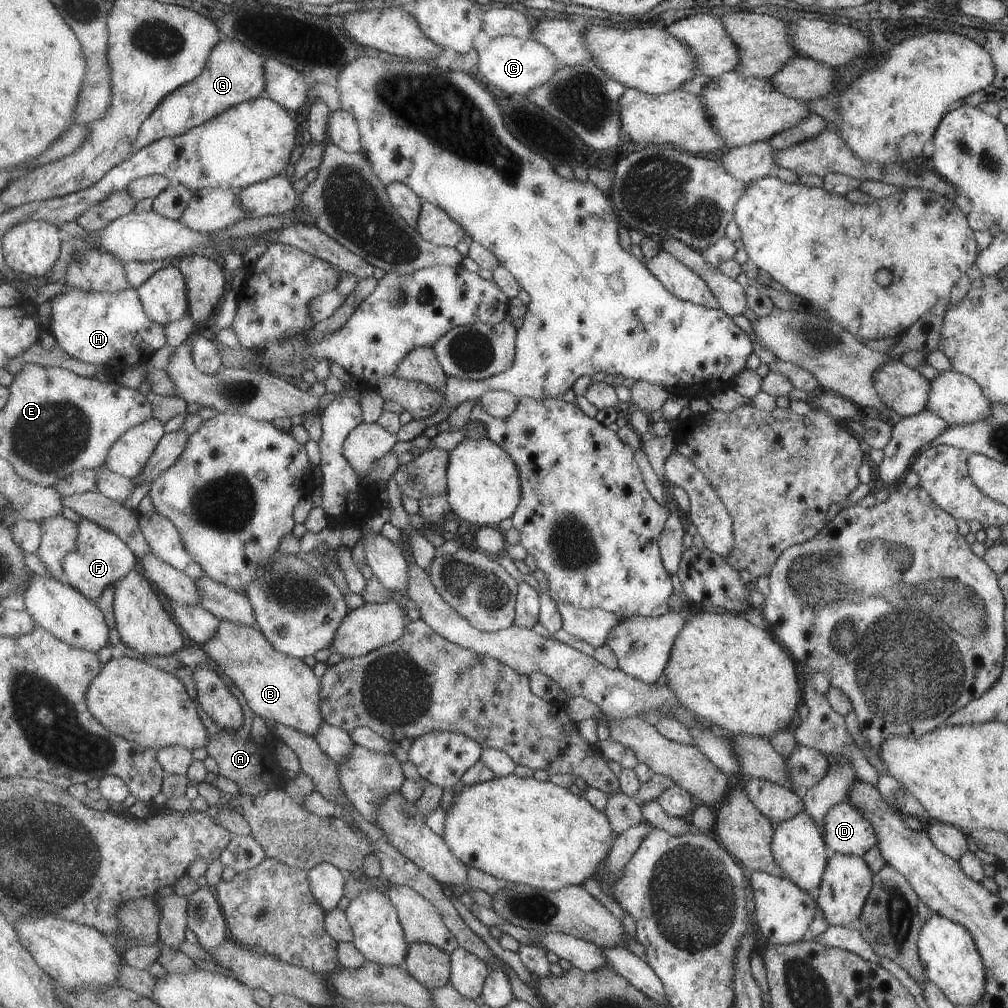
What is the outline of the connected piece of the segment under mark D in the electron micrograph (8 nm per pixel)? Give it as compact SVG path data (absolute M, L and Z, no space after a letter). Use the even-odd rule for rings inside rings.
M846 799L827 810L823 816L825 846L839 854L851 854L862 857L872 846L877 845L875 830L859 810Z

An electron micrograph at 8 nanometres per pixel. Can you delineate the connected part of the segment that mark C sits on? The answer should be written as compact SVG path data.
M513 35L495 37L488 46L479 51L480 59L476 74L485 82L491 82L507 94L527 94L549 80L555 70L563 66L544 46L535 39L524 39Z

